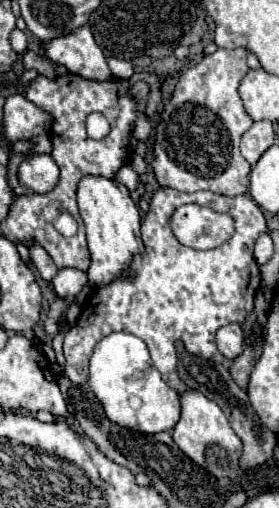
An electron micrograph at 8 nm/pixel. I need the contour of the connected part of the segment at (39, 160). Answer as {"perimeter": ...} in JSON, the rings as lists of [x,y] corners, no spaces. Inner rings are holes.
{"perimeter":[[[50,154],[28,156],[18,168],[18,180],[32,192],[44,194],[56,186],[58,166],[56,162],[52,162]]]}

